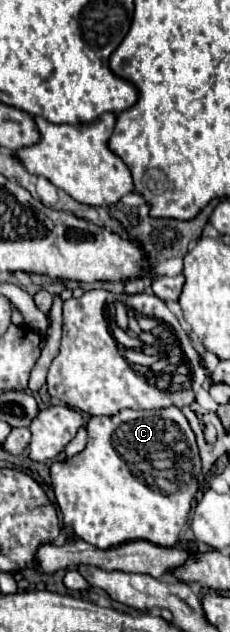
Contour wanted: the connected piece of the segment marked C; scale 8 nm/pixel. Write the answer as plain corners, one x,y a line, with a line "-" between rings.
178,407
134,411
122,409
118,415
90,417
86,423
88,445
82,453
56,461
50,467
50,477
56,493
56,501
62,509
64,525
86,543
110,549
126,541
144,539
160,547
174,547
180,531
188,521
192,499
198,491
200,455
194,433

